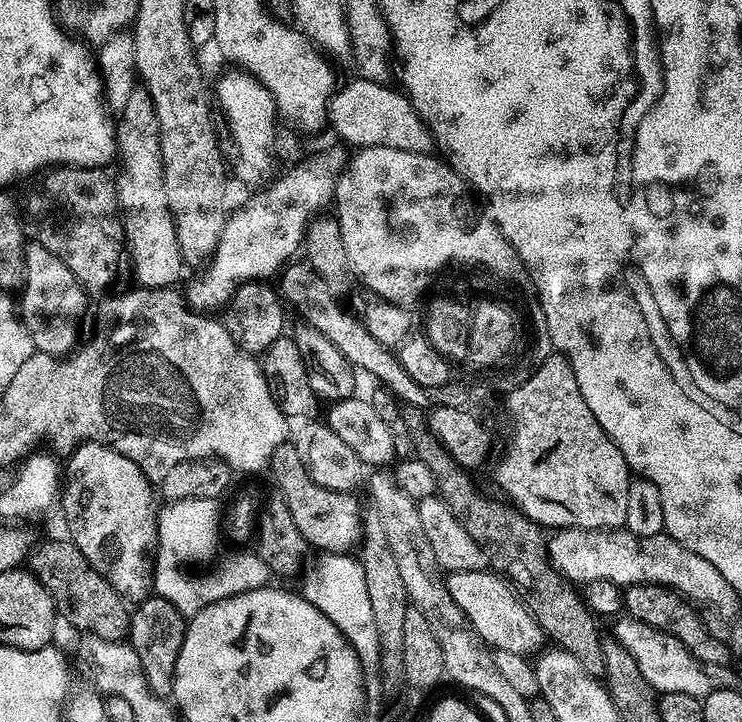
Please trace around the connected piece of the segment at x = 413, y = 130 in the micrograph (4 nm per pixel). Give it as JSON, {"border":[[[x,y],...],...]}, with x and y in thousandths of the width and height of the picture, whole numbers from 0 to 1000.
{"border":[[[478,108],[469,118],[454,120],[449,126],[442,140],[441,170],[447,172],[447,177],[454,183],[457,193],[465,201],[476,206],[487,205],[530,205],[531,208],[547,208],[549,211],[575,211],[581,212],[585,205],[585,190],[582,179],[575,177],[569,169],[569,163],[558,152],[555,140],[550,137],[543,126],[532,127],[528,122],[522,122],[518,114],[511,109],[492,111]]]}

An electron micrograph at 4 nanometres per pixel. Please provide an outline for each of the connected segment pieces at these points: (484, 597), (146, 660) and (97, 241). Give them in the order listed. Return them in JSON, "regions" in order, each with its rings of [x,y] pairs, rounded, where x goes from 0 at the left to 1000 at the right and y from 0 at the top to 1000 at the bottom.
{"regions":[[[[656,788],[612,791],[602,794],[600,803],[606,828],[621,841],[623,848],[639,867],[640,875],[651,884],[658,896],[666,900],[686,900],[710,909],[726,899],[725,892],[729,886],[732,889],[733,877],[701,831],[699,824],[673,794]]],[[[209,823],[187,832],[182,842],[177,849],[177,868],[170,880],[171,891],[178,893],[181,906],[186,906],[197,950],[210,964],[230,965],[235,956],[235,928],[248,888],[251,856],[229,834],[224,834],[224,828]]],[[[70,230],[59,240],[59,251],[49,266],[49,327],[47,331],[67,352],[89,363],[89,374],[100,380],[115,404],[140,404],[156,388],[162,359],[170,355],[167,337],[167,306],[162,298],[162,281],[156,273],[156,251],[140,240],[139,231],[113,233],[104,230]]]]}

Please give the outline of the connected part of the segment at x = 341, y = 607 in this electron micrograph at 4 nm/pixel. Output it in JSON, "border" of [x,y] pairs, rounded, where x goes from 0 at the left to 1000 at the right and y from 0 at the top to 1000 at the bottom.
{"border":[[[443,765],[427,770],[431,771],[426,783],[410,798],[407,824],[425,842],[434,845],[434,850],[439,850],[439,856],[445,856],[445,861],[450,861],[450,867],[456,867],[460,878],[469,885],[485,913],[485,927],[491,929],[491,953],[501,953],[501,947],[515,939],[515,910],[509,867],[504,867],[504,845],[499,839],[499,823],[493,819],[493,795],[488,795],[488,784],[478,769]]]}

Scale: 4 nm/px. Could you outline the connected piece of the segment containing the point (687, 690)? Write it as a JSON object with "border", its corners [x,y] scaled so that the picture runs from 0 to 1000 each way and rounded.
{"border":[[[845,850],[837,852],[826,864],[830,864],[825,870],[826,878],[830,880],[826,881],[829,891],[838,893],[849,906],[849,911],[854,911],[860,928],[865,928],[865,939],[871,939],[871,945],[876,945],[876,950],[883,953],[885,960],[912,958],[946,967],[966,953],[968,942],[960,932],[964,929],[956,928],[942,914],[935,913],[925,900],[925,895],[914,889],[914,884],[881,867],[871,867],[868,861],[860,861]]]}

